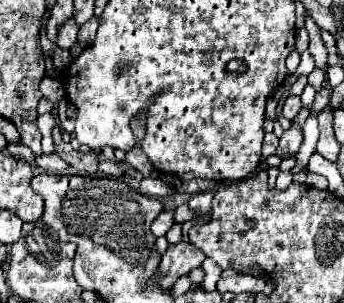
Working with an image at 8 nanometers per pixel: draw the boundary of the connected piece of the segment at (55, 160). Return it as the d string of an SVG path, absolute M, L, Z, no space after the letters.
M42 154L40 158L36 158L36 164L48 174L66 174L70 168L58 154Z

